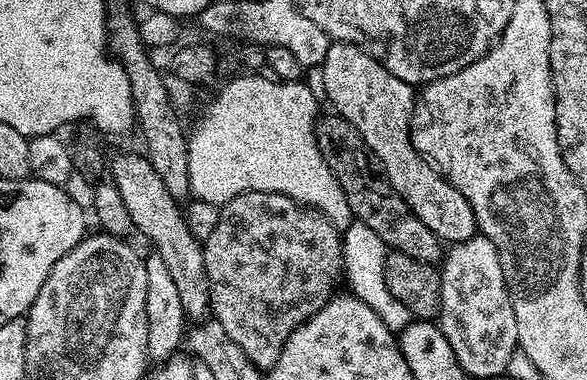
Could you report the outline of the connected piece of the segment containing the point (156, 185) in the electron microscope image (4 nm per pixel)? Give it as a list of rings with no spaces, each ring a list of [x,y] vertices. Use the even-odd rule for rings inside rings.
[[[124,153],[121,157],[111,158],[110,180],[122,191],[122,200],[126,203],[126,211],[130,211],[130,219],[135,232],[141,233],[150,244],[154,253],[162,257],[174,279],[178,299],[182,299],[182,311],[185,318],[192,323],[200,323],[210,313],[210,291],[208,276],[204,266],[204,247],[201,242],[190,235],[186,227],[184,210],[175,197],[166,191],[166,183],[158,179],[158,171],[148,162],[147,156],[136,153]]]

